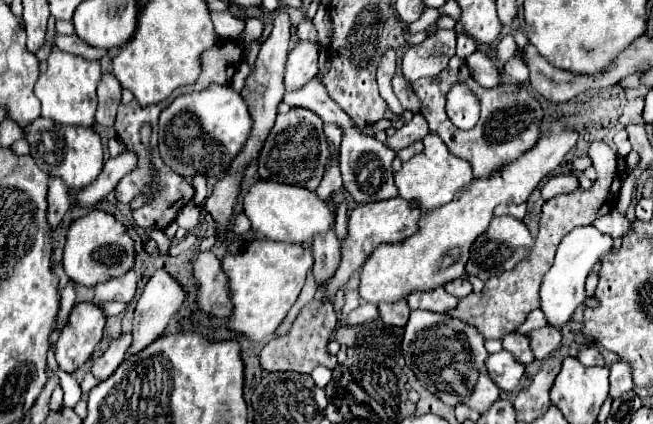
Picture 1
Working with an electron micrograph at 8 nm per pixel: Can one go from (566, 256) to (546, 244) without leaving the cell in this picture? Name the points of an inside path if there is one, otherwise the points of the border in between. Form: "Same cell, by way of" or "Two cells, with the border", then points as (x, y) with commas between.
Two cells, with the border (539, 309), (539, 287), (544, 279), (544, 274), (550, 270), (554, 263), (554, 258), (562, 238), (568, 232), (574, 230), (574, 228), (593, 225)

